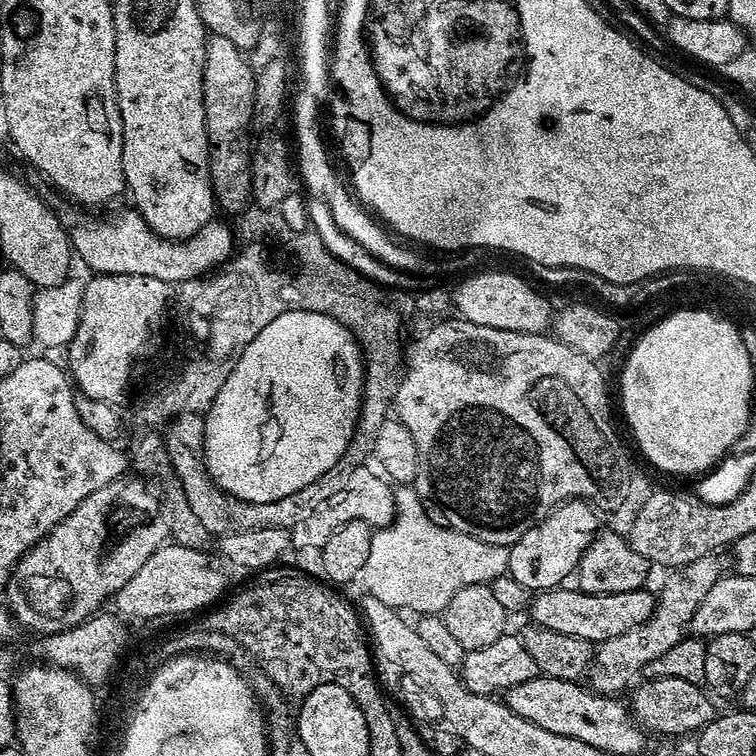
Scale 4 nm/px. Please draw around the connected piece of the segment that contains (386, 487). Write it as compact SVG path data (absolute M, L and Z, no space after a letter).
M368 466L351 471L350 478L344 483L343 489L330 498L325 498L302 522L291 529L293 549L312 548L318 550L326 546L326 538L338 530L338 526L346 526L351 520L366 522L375 530L385 528L396 516L396 497L391 483L379 471L371 472Z

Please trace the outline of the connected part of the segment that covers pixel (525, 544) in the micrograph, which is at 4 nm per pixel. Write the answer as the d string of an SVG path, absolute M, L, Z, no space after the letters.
M567 500L560 504L540 524L535 524L516 544L509 547L508 575L522 582L529 590L551 590L563 585L573 575L582 554L602 531L601 513L586 500Z

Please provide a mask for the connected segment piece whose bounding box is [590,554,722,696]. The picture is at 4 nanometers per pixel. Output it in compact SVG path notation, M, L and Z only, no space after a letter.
M716 554L703 556L669 571L665 575L668 577L665 578L664 585L656 596L656 613L646 622L642 622L642 626L634 626L634 630L618 634L618 638L599 641L594 652L594 663L590 669L590 677L592 676L590 687L593 692L601 692L604 696L620 694L624 687L627 689L647 669L650 662L654 662L654 658L666 654L670 646L678 646L678 642L685 639L694 612L698 610L698 606L702 606L702 598L706 598L710 586L714 586L722 575L720 558Z

